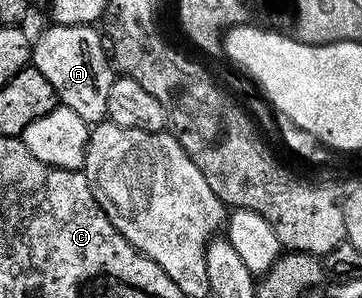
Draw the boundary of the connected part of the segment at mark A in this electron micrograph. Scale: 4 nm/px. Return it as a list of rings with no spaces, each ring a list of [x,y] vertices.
[[[52,24],[48,26],[40,37],[38,35],[35,37],[32,46],[31,67],[38,69],[46,77],[46,82],[50,82],[50,86],[54,86],[57,101],[63,107],[74,110],[74,114],[78,114],[78,118],[85,120],[88,125],[95,126],[107,117],[106,102],[109,99],[110,86],[114,79],[114,65],[106,51],[106,44],[101,33],[95,27],[87,24]]]

